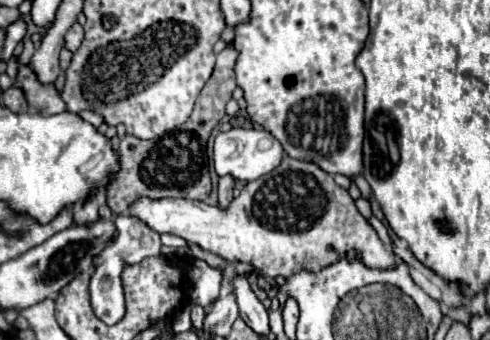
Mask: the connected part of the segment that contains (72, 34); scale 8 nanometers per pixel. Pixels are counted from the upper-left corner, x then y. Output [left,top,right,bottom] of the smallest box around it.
[64,22,84,52]

